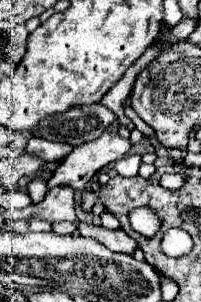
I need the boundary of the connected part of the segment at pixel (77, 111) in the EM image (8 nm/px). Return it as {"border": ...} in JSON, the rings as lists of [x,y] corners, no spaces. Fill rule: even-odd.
{"border":[[[100,104],[74,106],[64,114],[42,120],[40,128],[34,130],[34,136],[78,146],[100,138],[106,126],[110,126],[114,120],[116,116]]]}

